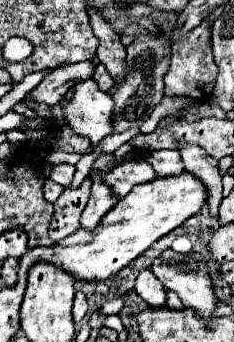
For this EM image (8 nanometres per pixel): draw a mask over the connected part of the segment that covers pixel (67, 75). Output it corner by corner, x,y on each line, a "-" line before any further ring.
90,59
88,61
82,61
82,63
74,63
74,65
56,67
20,103
28,105
32,101
32,103
56,105
62,99
62,95
74,83
78,83
78,79
86,79
86,75
92,75
92,73
94,73
94,61
90,61

